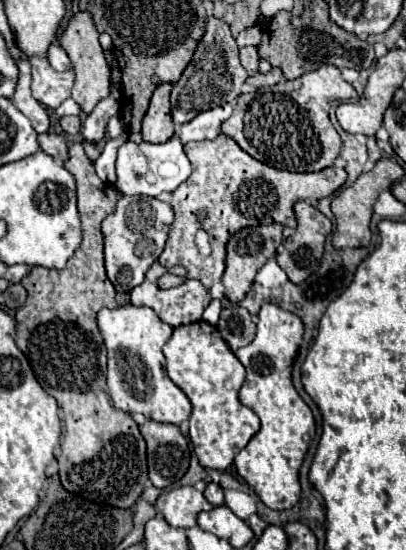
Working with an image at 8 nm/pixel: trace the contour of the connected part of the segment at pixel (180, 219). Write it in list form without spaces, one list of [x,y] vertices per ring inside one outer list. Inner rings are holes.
[[[220,133],[212,141],[190,141],[184,145],[184,151],[192,163],[192,175],[178,189],[172,191],[170,205],[176,219],[166,241],[166,249],[158,261],[164,267],[186,267],[188,277],[202,281],[206,289],[220,281],[224,273],[224,247],[230,235],[234,235],[242,227],[270,223],[296,227],[292,211],[296,201],[318,201],[332,195],[346,181],[346,171],[334,165],[318,173],[292,173],[270,167],[252,159],[246,151],[238,147],[232,137],[224,133]],[[198,213],[202,213],[204,217],[196,219]],[[198,229],[204,229],[210,235],[210,255],[200,255],[196,247],[194,235],[198,233]]]

